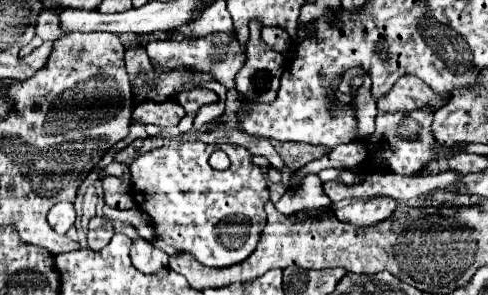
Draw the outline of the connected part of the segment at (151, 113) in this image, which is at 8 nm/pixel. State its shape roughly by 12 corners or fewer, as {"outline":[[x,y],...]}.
{"outline":[[143,101],[133,121],[177,125],[185,115],[177,101]]}

